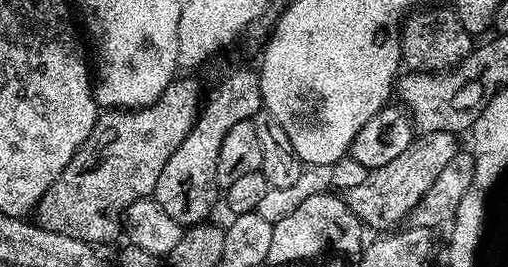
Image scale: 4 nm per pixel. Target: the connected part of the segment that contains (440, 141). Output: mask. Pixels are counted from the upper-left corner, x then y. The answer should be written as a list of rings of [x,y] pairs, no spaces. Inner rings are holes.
[[[433,132],[416,137],[409,144],[409,148],[405,148],[401,156],[397,156],[397,160],[389,160],[389,164],[370,171],[360,185],[346,191],[347,206],[359,217],[364,227],[371,229],[372,226],[373,229],[379,230],[375,232],[387,232],[398,227],[398,222],[410,215],[445,166],[461,150],[461,146],[455,142],[458,142],[456,135],[449,132]]]

